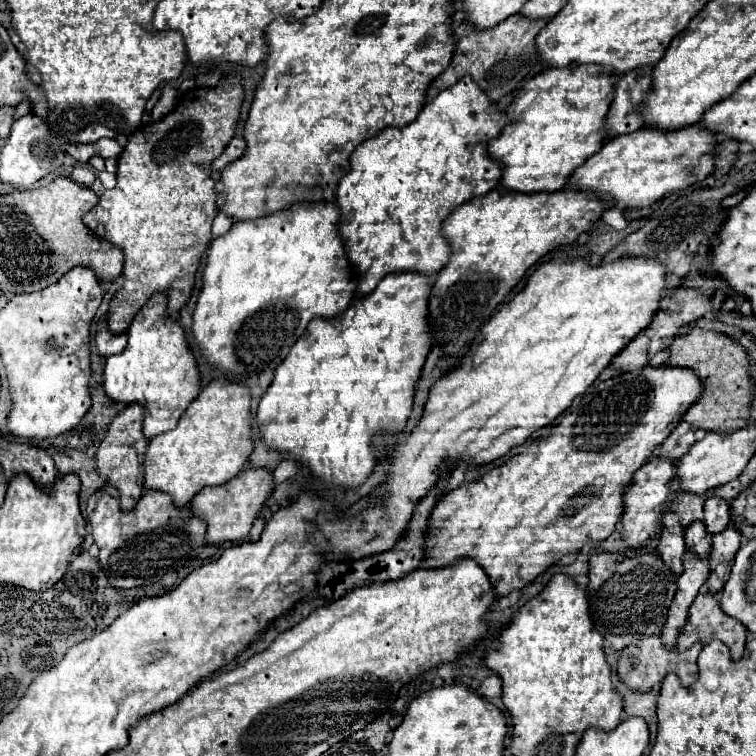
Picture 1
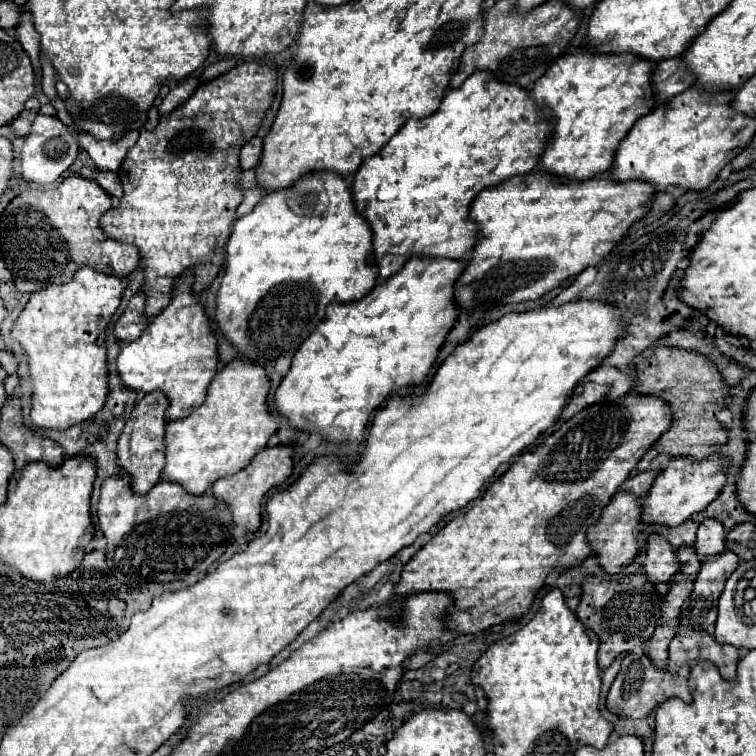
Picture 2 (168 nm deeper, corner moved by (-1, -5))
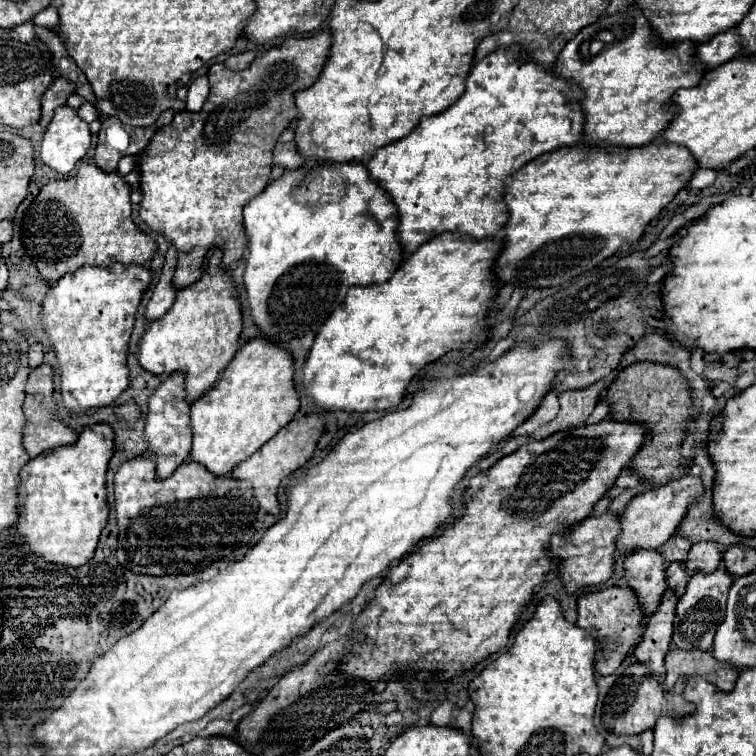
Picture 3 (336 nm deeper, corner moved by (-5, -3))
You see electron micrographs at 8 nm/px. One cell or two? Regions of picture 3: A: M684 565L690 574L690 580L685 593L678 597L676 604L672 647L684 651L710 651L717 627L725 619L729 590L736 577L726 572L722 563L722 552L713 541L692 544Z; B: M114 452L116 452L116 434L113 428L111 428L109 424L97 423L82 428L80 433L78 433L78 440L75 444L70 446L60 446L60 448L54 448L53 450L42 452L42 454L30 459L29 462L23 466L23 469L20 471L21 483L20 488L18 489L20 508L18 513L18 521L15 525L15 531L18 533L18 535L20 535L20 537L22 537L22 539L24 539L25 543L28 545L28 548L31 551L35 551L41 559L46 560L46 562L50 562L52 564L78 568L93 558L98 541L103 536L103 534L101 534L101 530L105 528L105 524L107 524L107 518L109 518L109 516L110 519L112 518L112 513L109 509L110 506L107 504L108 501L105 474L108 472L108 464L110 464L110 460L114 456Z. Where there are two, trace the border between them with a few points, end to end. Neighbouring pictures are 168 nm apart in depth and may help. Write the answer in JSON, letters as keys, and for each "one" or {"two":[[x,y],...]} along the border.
{"A":{"two":[[722,565],[719,565],[707,574],[695,572],[690,575]]},"B":"one"}

